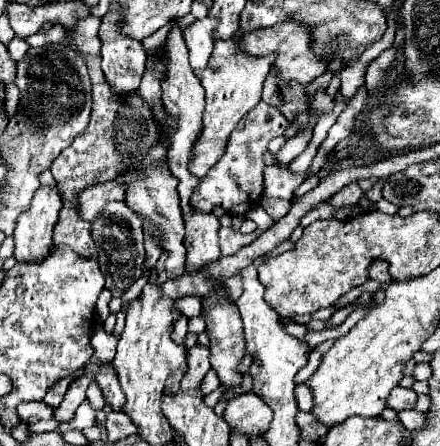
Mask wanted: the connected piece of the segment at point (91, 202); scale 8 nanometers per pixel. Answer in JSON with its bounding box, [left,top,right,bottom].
[78,177,128,221]

